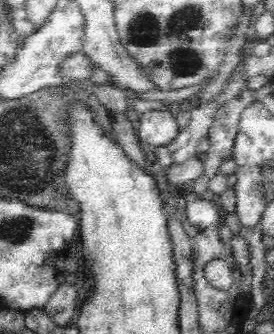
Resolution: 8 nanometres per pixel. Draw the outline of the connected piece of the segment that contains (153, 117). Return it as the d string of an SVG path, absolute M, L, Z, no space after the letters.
M152 109L140 113L137 131L143 147L167 146L180 132L176 124L175 110Z

